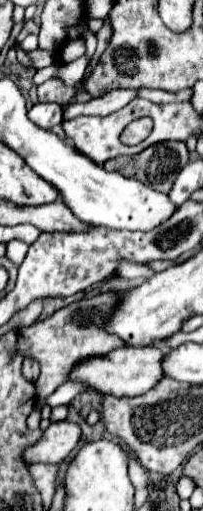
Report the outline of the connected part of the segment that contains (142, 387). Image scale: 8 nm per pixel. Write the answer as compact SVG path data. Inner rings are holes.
M119 347L101 357L89 357L79 361L67 379L79 381L87 385L87 391L95 391L99 395L115 395L115 397L135 397L147 393L159 379L163 379L161 369L163 353L157 347Z

